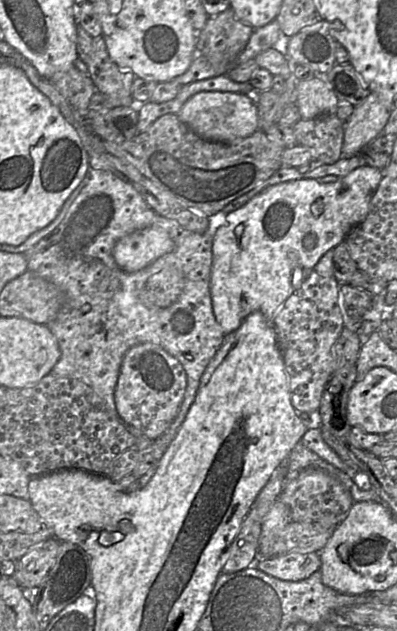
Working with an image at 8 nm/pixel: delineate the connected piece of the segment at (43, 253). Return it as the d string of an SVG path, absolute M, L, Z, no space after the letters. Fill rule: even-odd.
M90 170L75 191L78 191L79 194L59 225L24 253L27 270L53 283L64 294L64 301L57 316L46 324L56 337L61 351L59 360L48 375L82 380L103 399L112 412L117 412L114 393L126 352L141 343L153 343L161 346L182 364L187 375L186 391L178 415L164 434L154 441L137 430L129 428L136 437L134 447L140 451L152 449L153 456L159 462L185 420L195 400L202 375L225 338L225 333L216 321L213 312L210 291L214 236L207 234L207 231L199 234L184 229L177 221L157 214L148 206L143 196L132 184L105 170ZM148 227L166 231L175 243L174 250L140 271L133 273L123 271L113 257L116 243L123 237ZM163 267L177 268L185 278L185 288L172 305L166 308L149 308L140 301L139 294L149 277Z

